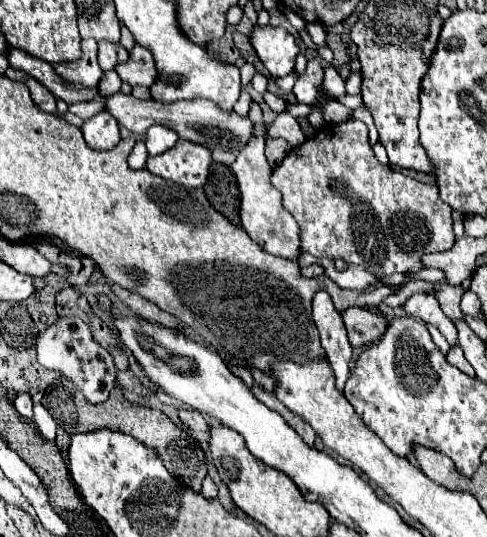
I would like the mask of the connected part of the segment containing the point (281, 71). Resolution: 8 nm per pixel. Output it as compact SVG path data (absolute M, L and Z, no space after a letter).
M254 23L250 43L272 77L284 77L294 71L294 61L300 47L284 27Z

